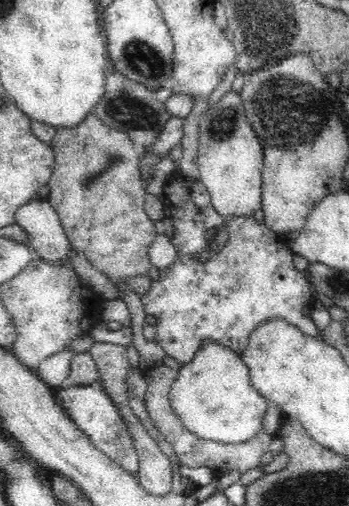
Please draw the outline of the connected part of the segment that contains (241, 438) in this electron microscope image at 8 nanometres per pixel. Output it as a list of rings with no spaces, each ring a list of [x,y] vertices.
[[[207,340],[203,348],[197,350],[193,362],[181,366],[169,396],[175,414],[189,432],[221,444],[237,444],[257,438],[259,430],[263,430],[267,408],[271,406],[251,384],[249,366],[243,362],[241,354],[213,340]]]

